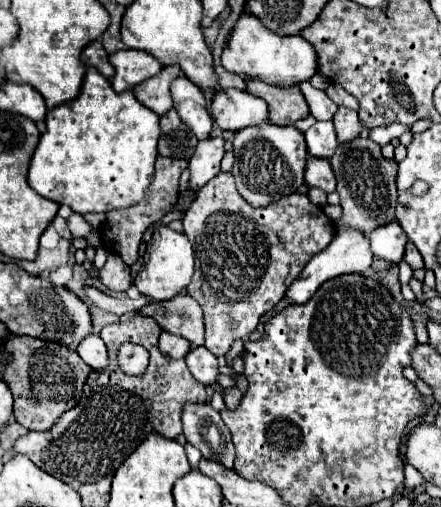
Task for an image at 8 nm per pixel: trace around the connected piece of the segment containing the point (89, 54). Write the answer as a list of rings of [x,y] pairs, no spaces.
[[[99,40],[91,42],[87,48],[83,48],[81,52],[81,60],[85,62],[85,66],[93,66],[97,68],[103,76],[107,76],[109,80],[113,78],[113,66],[109,62],[109,54],[103,50],[103,44]]]

